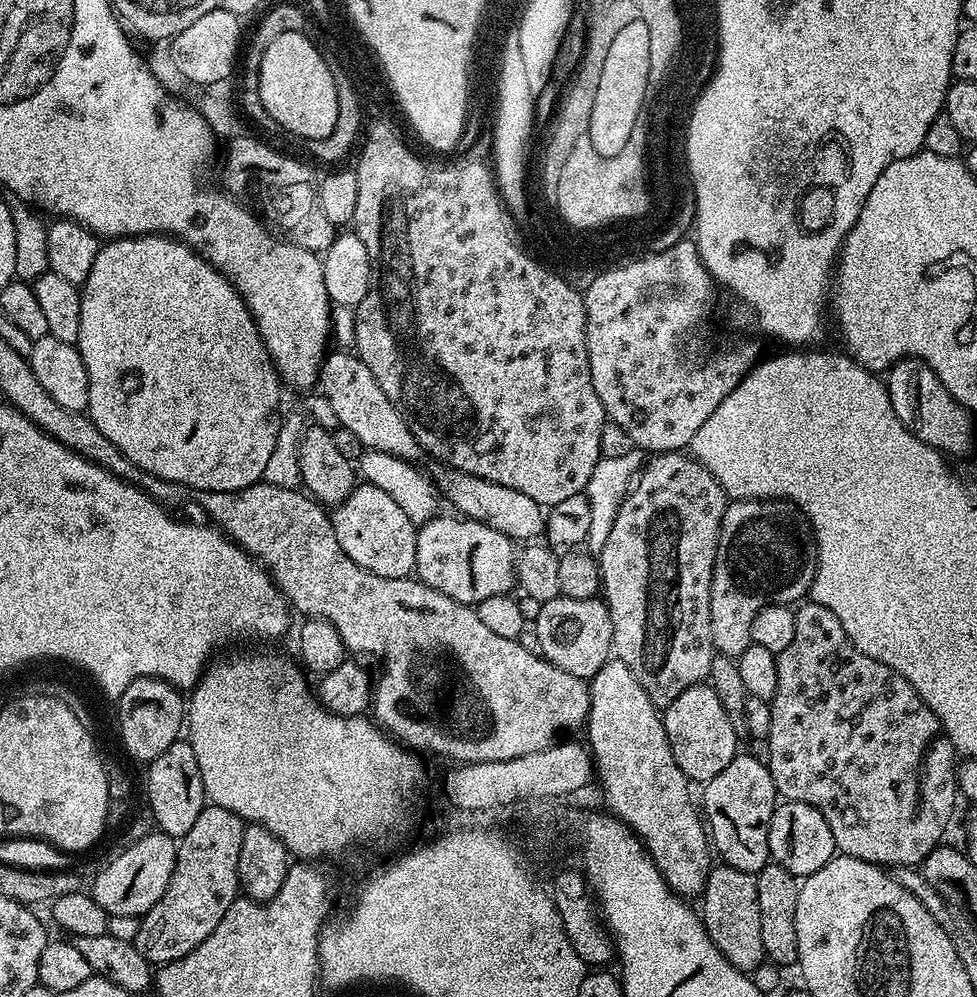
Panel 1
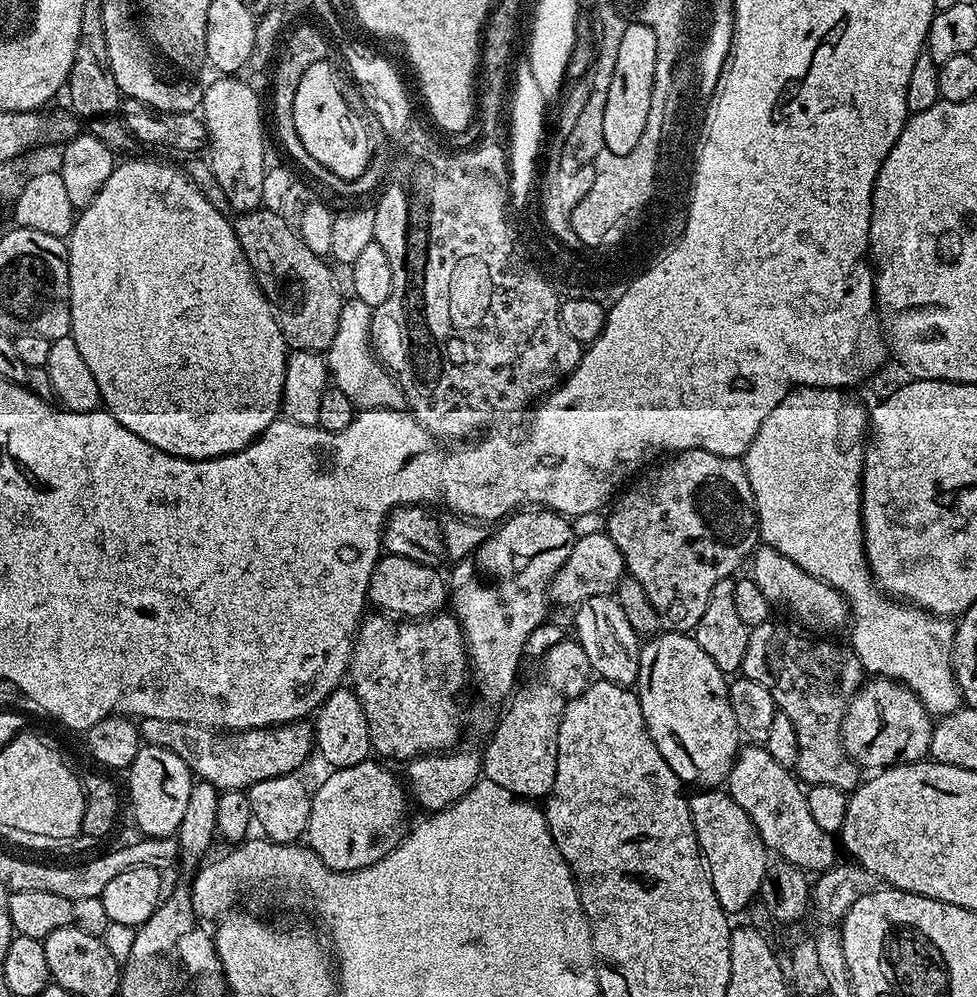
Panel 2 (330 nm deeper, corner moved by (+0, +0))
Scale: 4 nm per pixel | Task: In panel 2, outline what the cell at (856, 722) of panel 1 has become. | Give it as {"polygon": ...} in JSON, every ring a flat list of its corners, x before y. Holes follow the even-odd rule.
{"polygon":[[775,622,759,624,751,629,740,672,743,679,766,686,778,711,786,714,794,725,798,734,795,775,805,785,838,786,838,790,851,794,862,783,862,769,844,752,840,742,840,724,844,721,844,712,852,695,865,683,864,667,847,643,831,644,828,641,831,639,809,638,796,632]]}

